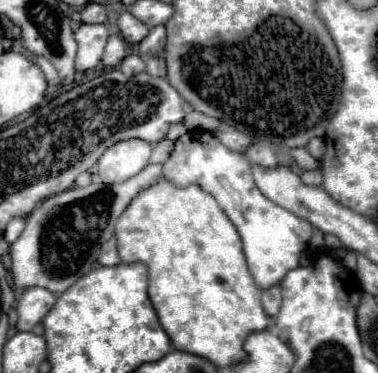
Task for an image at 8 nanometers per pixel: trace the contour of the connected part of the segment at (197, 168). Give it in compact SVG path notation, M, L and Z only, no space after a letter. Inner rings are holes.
M189 131L175 141L175 149L163 165L163 177L177 187L199 185L205 193L217 199L219 207L241 235L249 271L259 287L271 287L271 283L279 283L287 271L299 265L299 255L307 247L313 227L305 219L267 199L257 189L251 177L247 155L227 149L215 135L207 131Z

